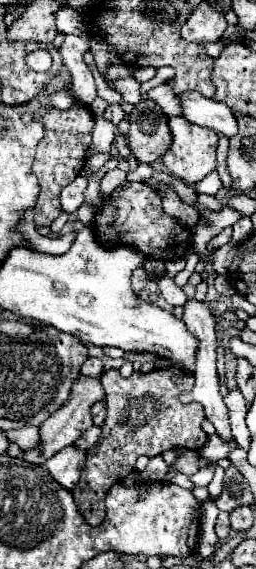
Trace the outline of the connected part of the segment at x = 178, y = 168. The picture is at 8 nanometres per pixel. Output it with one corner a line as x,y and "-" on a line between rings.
169,116
169,128
171,128
171,146
163,156
163,166
167,168
169,174
185,180
187,184
197,184
209,172
217,170
217,134
213,134
213,130
193,126
185,118
171,118
171,116

